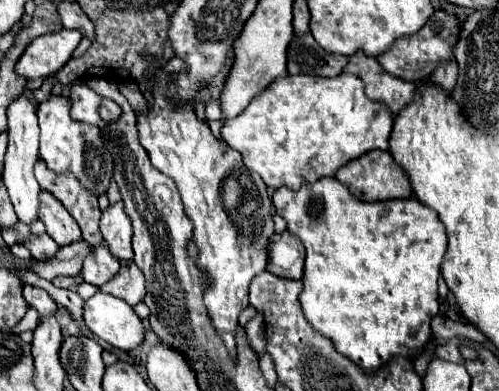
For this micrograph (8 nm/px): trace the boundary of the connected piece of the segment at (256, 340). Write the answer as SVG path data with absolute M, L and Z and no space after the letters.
M258 313L245 325L245 332L250 346L258 357L265 354L267 340L265 337L264 319L261 313Z

